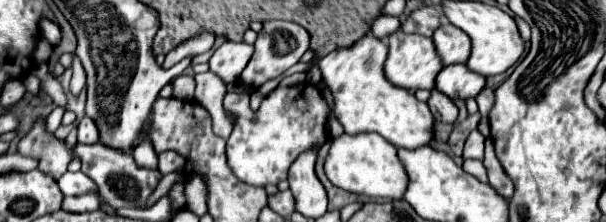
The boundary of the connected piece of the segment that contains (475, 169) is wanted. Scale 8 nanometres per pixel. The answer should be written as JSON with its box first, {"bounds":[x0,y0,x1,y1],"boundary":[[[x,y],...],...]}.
{"bounds":[462,159,488,183],"boundary":[[[464,159],[462,169],[464,169],[466,173],[470,173],[470,175],[478,177],[478,179],[480,179],[480,181],[484,181],[484,183],[488,181],[488,177],[486,177],[486,169],[484,169],[482,161],[476,161],[476,159]]]}

